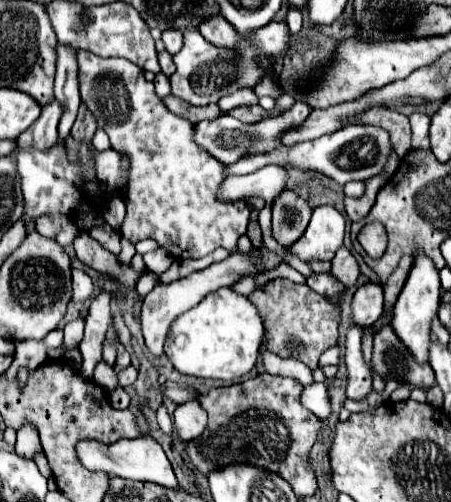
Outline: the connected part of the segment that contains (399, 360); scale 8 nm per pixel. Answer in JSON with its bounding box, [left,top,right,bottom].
[372,325,434,389]

